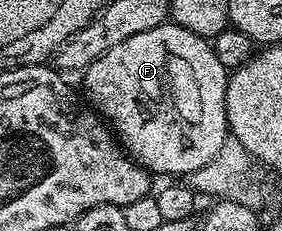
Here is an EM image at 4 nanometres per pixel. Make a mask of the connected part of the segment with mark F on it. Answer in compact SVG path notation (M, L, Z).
M170 20L157 28L149 28L149 32L141 32L138 36L129 36L129 40L123 40L121 44L117 44L117 48L109 48L109 52L105 52L105 56L93 60L93 64L89 64L89 68L82 71L81 74L83 86L87 89L88 95L86 94L86 97L89 99L90 105L96 111L101 112L102 117L109 123L128 155L134 158L144 170L155 176L158 176L158 174L182 174L182 176L188 176L204 166L210 166L214 163L215 158L221 152L222 146L229 141L229 131L227 129L228 77L229 71L227 67L221 64L214 45L208 39L176 26Z

